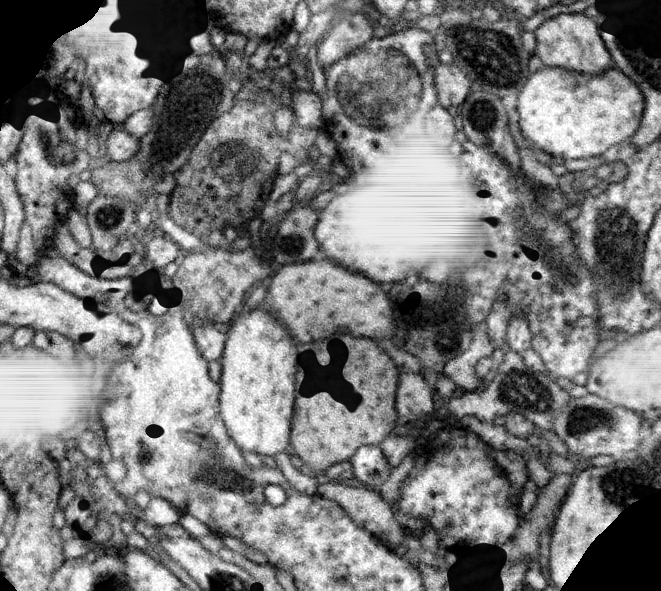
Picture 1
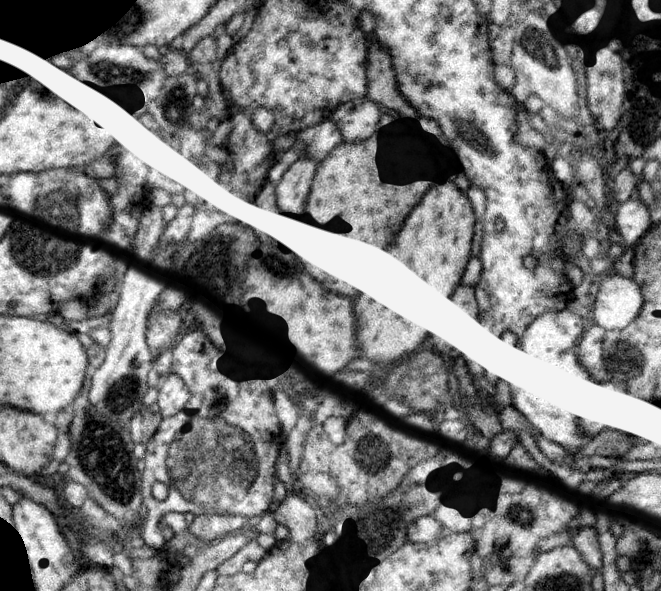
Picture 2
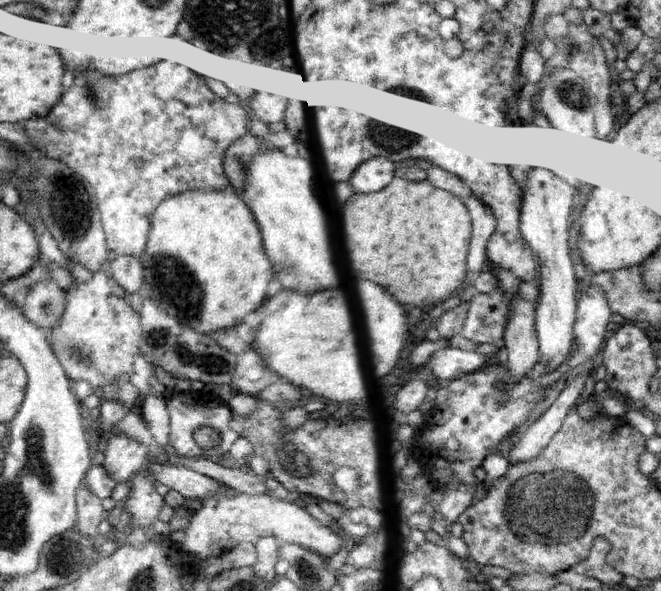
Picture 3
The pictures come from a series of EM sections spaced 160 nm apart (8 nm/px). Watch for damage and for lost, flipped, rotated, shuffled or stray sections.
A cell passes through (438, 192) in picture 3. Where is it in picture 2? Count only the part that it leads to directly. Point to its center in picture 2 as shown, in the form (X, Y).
(370, 185)

